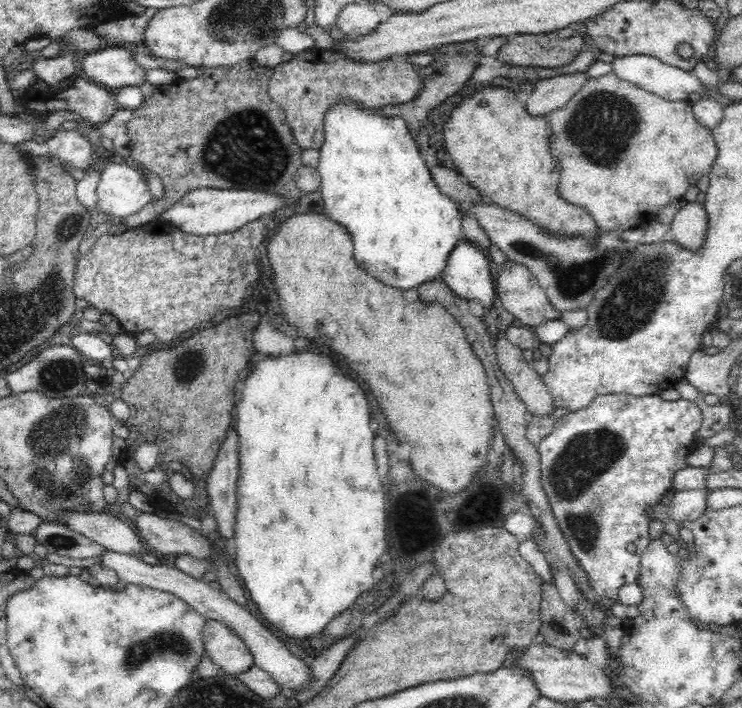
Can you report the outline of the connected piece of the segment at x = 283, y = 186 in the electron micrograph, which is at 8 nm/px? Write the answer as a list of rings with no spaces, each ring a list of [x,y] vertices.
[[[256,60],[243,61],[236,64],[232,68],[206,68],[204,74],[200,74],[198,78],[193,80],[176,79],[171,84],[165,86],[155,86],[155,90],[151,97],[142,104],[139,108],[134,110],[131,120],[126,124],[127,134],[130,138],[130,158],[136,163],[141,164],[152,173],[160,177],[163,183],[164,195],[156,200],[152,198],[149,203],[141,210],[126,217],[123,222],[127,224],[128,228],[135,229],[151,220],[156,219],[156,216],[168,208],[172,208],[180,198],[184,198],[188,193],[197,189],[214,189],[214,190],[248,190],[252,192],[267,192],[272,195],[280,195],[284,199],[284,206],[298,202],[300,197],[304,194],[297,188],[294,176],[297,170],[302,166],[301,148],[296,146],[296,141],[292,138],[292,129],[287,123],[287,117],[284,110],[271,98],[269,95],[269,83],[273,76],[273,68],[268,66],[260,66]]]

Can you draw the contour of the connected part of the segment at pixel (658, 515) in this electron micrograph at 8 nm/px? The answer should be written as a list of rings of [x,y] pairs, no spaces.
[[[707,489],[676,491],[669,504],[656,503],[647,507],[648,521],[660,521],[667,524],[669,520],[677,522],[696,521],[707,508]]]

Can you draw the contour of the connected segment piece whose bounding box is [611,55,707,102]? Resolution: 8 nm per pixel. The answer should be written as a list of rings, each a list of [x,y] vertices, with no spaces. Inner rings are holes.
[[[633,55],[615,58],[612,72],[637,88],[663,98],[664,101],[689,101],[692,92],[705,96],[704,85],[693,72],[666,64],[652,56]]]

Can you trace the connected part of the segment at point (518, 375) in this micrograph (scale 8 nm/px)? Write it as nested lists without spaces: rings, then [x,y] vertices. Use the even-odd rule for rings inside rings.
[[[500,332],[494,341],[498,365],[512,383],[516,395],[526,405],[529,417],[544,416],[546,418],[556,409],[542,382],[541,376],[534,370],[532,363],[527,363],[522,357],[522,349],[508,341],[505,332]]]

